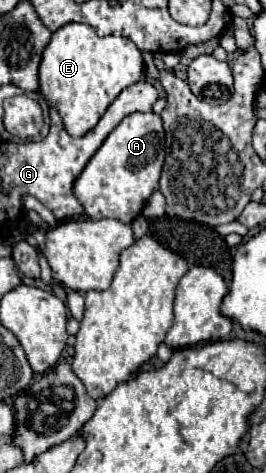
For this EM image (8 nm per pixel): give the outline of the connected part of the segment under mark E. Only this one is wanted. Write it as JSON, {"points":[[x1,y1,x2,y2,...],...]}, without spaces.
{"points":[[67,23,57,29,43,51,39,65,41,93,55,107,73,137,91,131,115,97,129,85,143,79,143,53,129,41,129,37,99,37,83,23]]}

